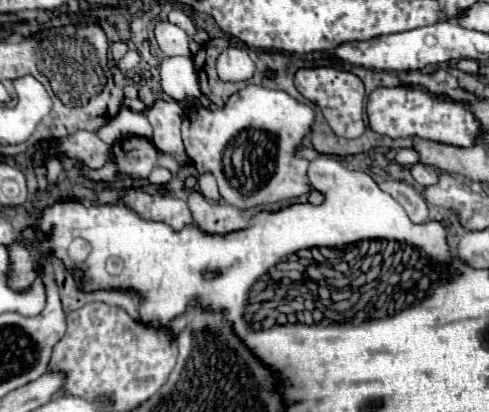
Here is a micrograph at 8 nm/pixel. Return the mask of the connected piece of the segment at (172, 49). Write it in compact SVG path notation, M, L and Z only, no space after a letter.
M158 20L154 26L154 36L156 36L160 50L166 56L190 56L188 34L182 28L178 28L176 24Z

